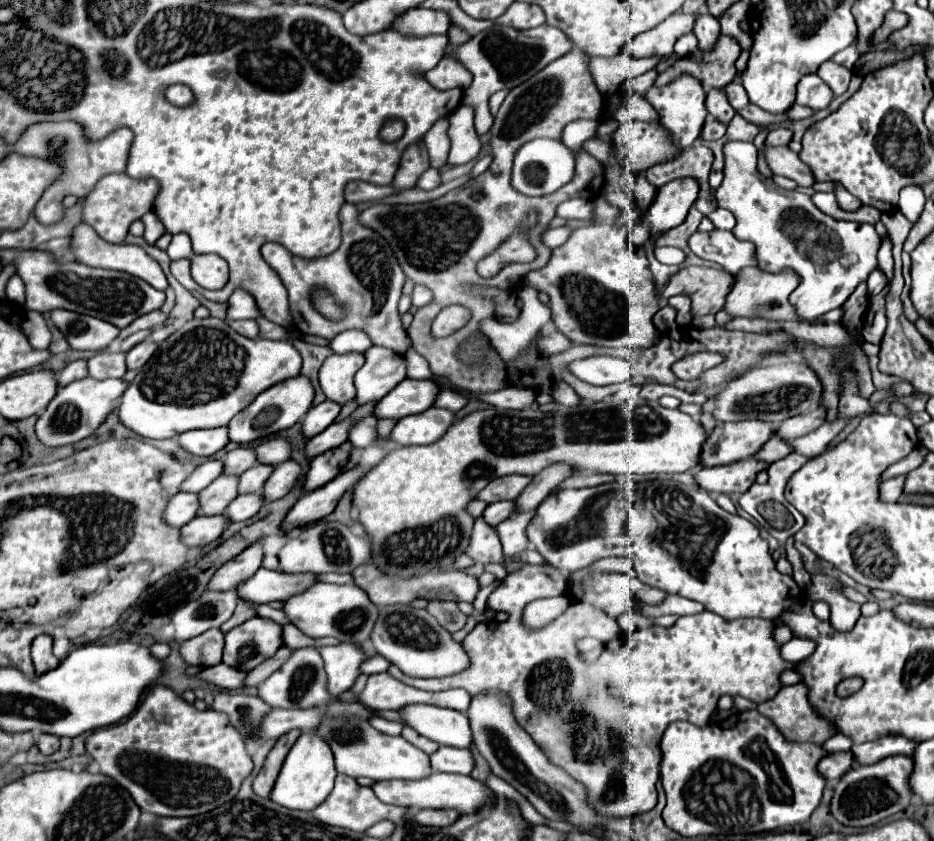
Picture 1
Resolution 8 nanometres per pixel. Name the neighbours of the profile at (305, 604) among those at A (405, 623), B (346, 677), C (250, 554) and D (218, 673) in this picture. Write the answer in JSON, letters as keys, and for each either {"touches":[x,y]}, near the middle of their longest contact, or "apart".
{"A":{"touches":[373,625]},"B":{"touches":[351,642]},"C":"apart","D":"apart"}

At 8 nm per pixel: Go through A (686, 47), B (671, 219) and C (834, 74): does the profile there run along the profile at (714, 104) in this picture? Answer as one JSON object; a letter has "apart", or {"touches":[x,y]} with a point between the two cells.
{"A":"apart","B":"apart","C":"apart"}

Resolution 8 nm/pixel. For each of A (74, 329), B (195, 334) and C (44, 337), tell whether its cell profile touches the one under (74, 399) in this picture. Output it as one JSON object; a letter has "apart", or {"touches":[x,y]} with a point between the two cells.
{"A":"apart","B":{"touches":[120,396]},"C":"apart"}

